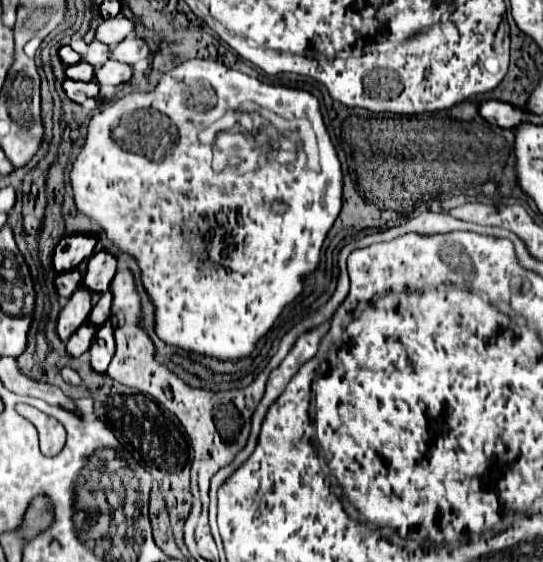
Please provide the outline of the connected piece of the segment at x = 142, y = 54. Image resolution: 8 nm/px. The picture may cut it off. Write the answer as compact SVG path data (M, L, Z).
M134 36L124 38L118 46L112 48L112 58L118 62L124 62L124 64L134 64L134 62L138 62L142 58L150 58L150 56L152 56L150 46L144 40L134 38Z

